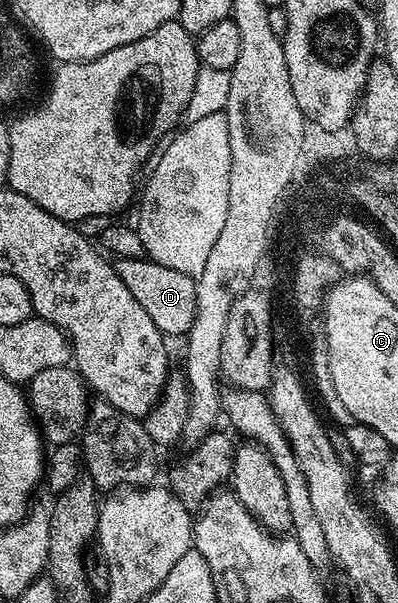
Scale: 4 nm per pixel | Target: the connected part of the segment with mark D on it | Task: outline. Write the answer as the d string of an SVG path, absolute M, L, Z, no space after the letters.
M150 257L120 259L114 266L121 281L125 281L125 289L129 289L129 293L133 293L133 297L137 297L141 309L145 309L145 313L149 313L153 325L157 325L157 329L163 336L186 336L197 313L197 289L192 276L177 273L177 269L168 269L166 265L157 265Z

